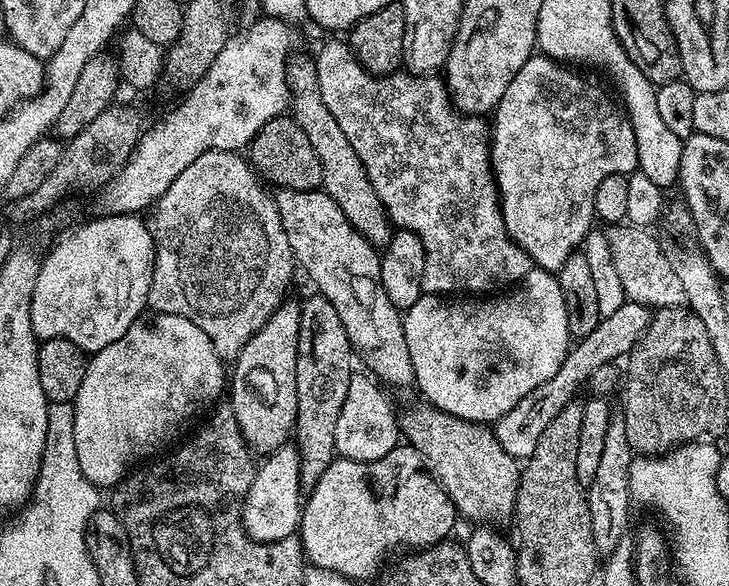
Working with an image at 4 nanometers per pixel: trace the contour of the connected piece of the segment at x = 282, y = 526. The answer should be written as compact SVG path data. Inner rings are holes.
M285 446L267 453L257 467L256 477L244 499L242 522L246 534L258 542L278 542L297 535L302 511L302 485L300 483L300 450ZM301 492L301 496L300 496Z

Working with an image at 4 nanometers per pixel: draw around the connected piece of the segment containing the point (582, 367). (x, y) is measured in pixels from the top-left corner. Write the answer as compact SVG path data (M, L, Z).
M626 302L614 314L601 316L598 326L590 330L590 334L579 337L571 345L562 366L558 366L558 374L546 382L542 382L533 392L526 394L514 410L502 414L502 418L495 421L494 431L502 450L510 454L515 460L524 462L534 454L537 449L538 438L545 433L546 426L554 421L561 413L562 408L571 400L577 399L579 388L583 389L588 380L602 366L619 361L627 357L632 347L642 338L642 334L648 329L648 323L652 321L652 312L647 304L633 304Z

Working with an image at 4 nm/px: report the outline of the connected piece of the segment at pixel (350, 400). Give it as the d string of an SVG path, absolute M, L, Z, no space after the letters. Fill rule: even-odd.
M353 374L350 378L350 390L346 390L346 402L342 402L338 426L334 426L334 442L343 459L367 462L390 454L390 450L397 448L402 433L397 409L392 409L388 401L389 393L371 375L363 375Z

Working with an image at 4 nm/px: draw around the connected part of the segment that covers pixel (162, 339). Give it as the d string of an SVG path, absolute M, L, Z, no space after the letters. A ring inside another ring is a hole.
M165 312L148 314L134 321L118 342L110 342L110 346L98 350L89 359L86 378L82 378L82 386L72 404L74 446L78 449L78 466L82 466L82 474L86 474L97 488L111 489L140 462L135 460L158 451L167 442L168 424L180 424L199 412L207 413L223 392L225 395L225 361L214 350L214 342L210 342L194 322Z

